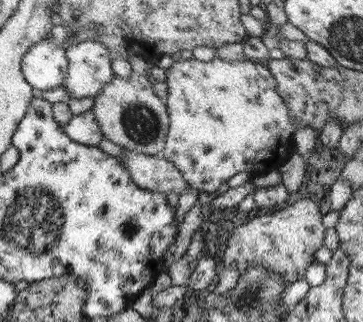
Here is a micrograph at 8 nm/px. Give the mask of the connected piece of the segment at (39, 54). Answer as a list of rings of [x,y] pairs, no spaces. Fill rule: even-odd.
[[[52,25],[49,37],[34,43],[21,58],[25,81],[36,92],[49,91],[62,85],[66,76],[66,57],[61,44],[71,34],[71,27]]]

